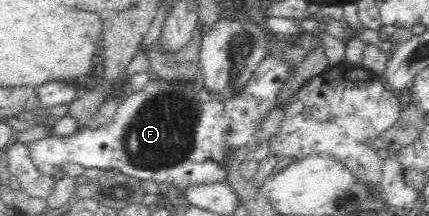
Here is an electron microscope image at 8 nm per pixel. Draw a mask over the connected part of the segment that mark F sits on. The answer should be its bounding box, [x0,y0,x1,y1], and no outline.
[24,50,291,198]

